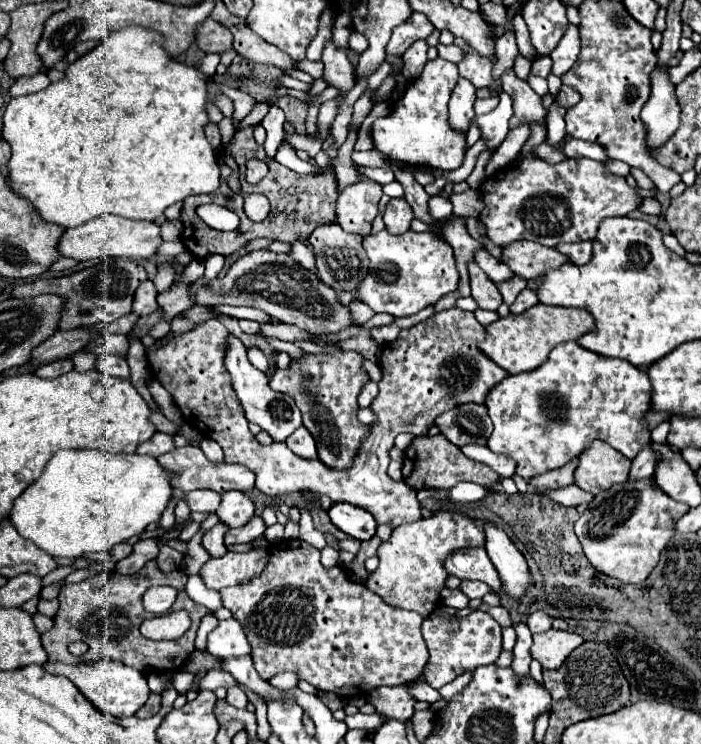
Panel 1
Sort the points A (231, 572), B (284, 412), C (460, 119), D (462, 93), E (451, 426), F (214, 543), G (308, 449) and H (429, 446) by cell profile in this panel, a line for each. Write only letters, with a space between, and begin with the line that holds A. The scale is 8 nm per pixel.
A
B
C D
E
F
G
H

